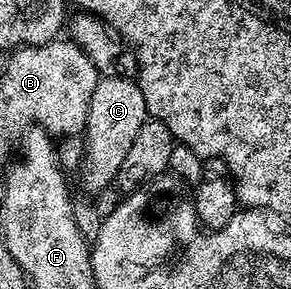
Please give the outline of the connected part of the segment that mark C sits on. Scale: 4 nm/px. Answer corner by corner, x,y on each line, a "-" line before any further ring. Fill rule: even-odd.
100,78
97,89
93,89
93,101
89,105
83,165
77,175
85,190
103,191
118,180
121,161
125,161
141,125
148,119
145,97
141,97
141,89
135,79

